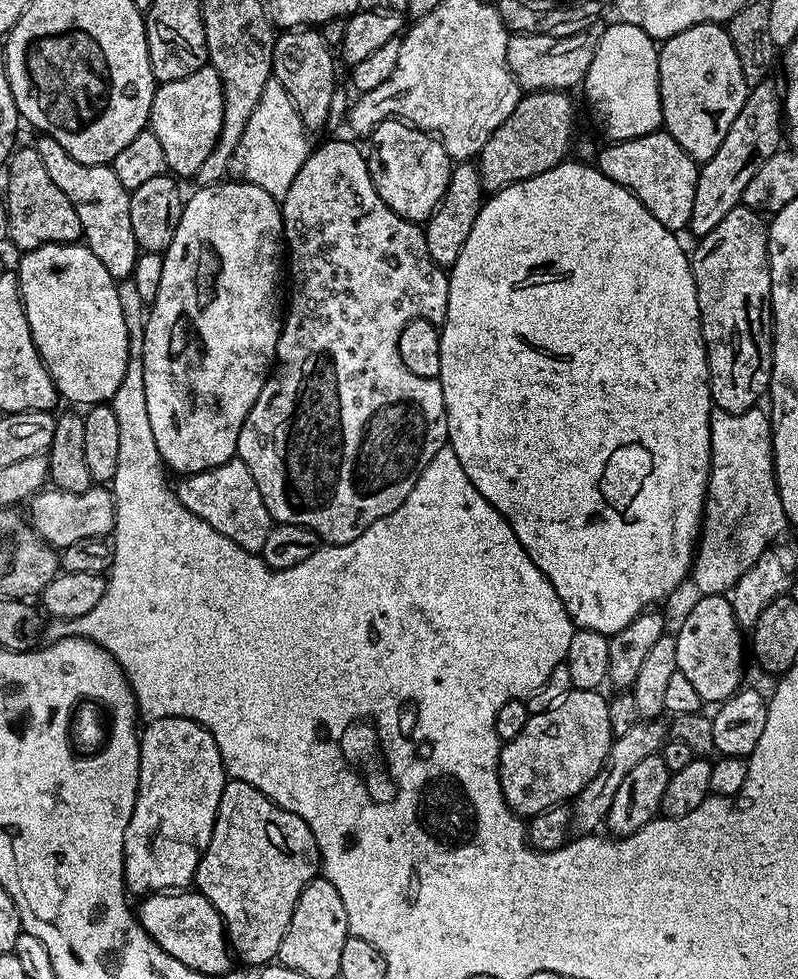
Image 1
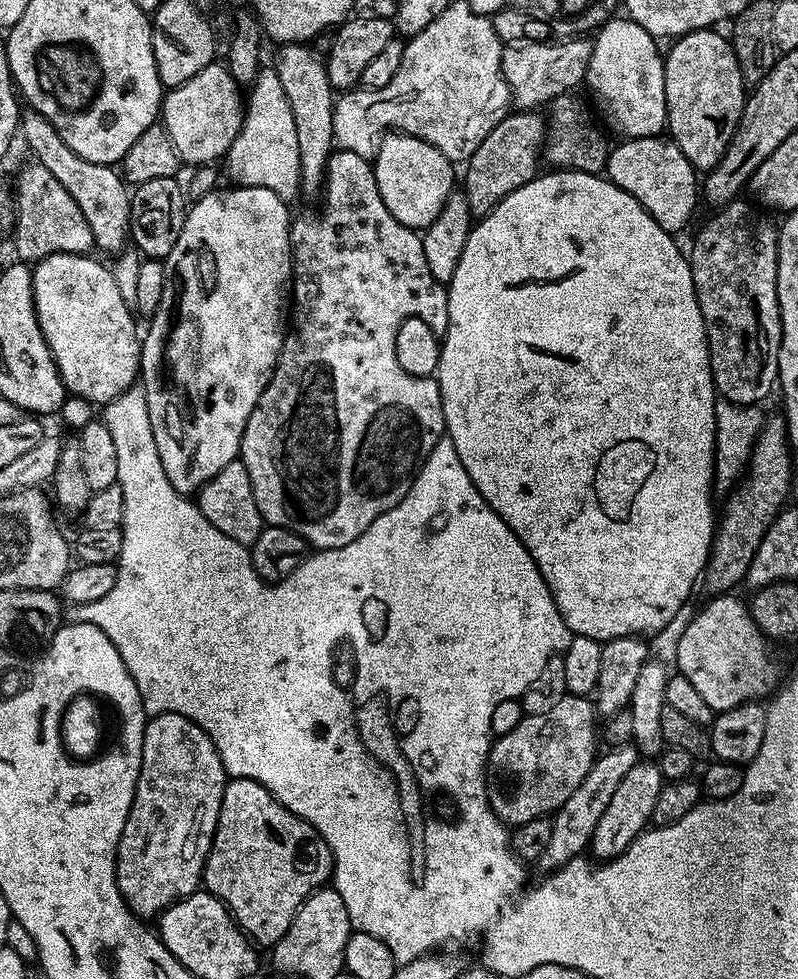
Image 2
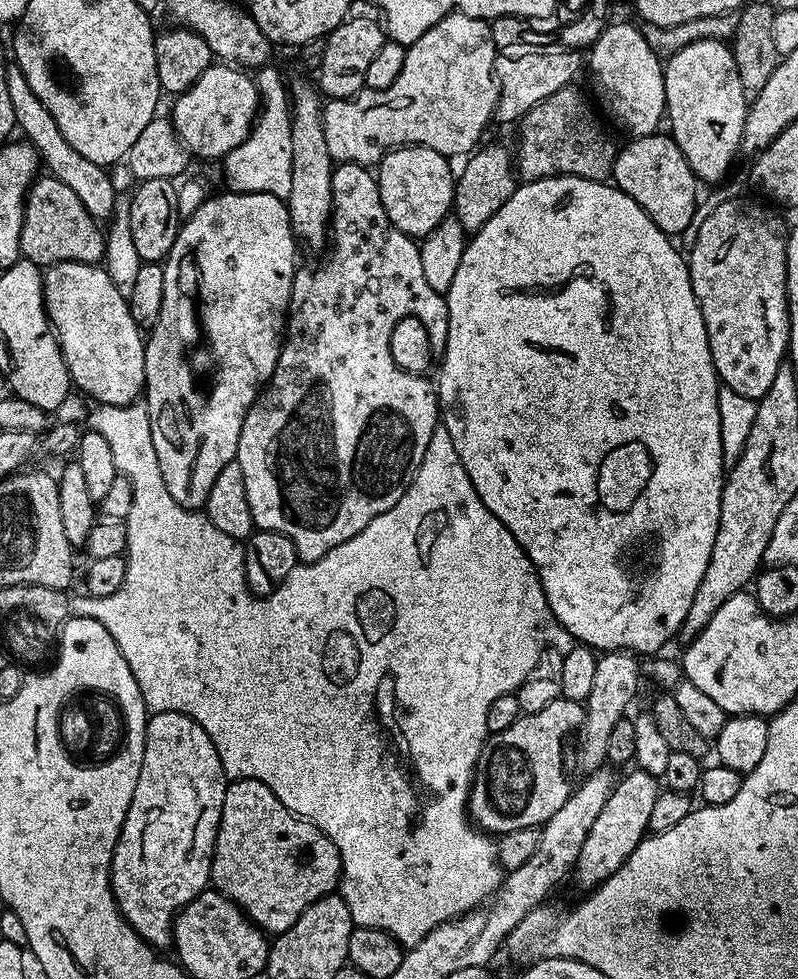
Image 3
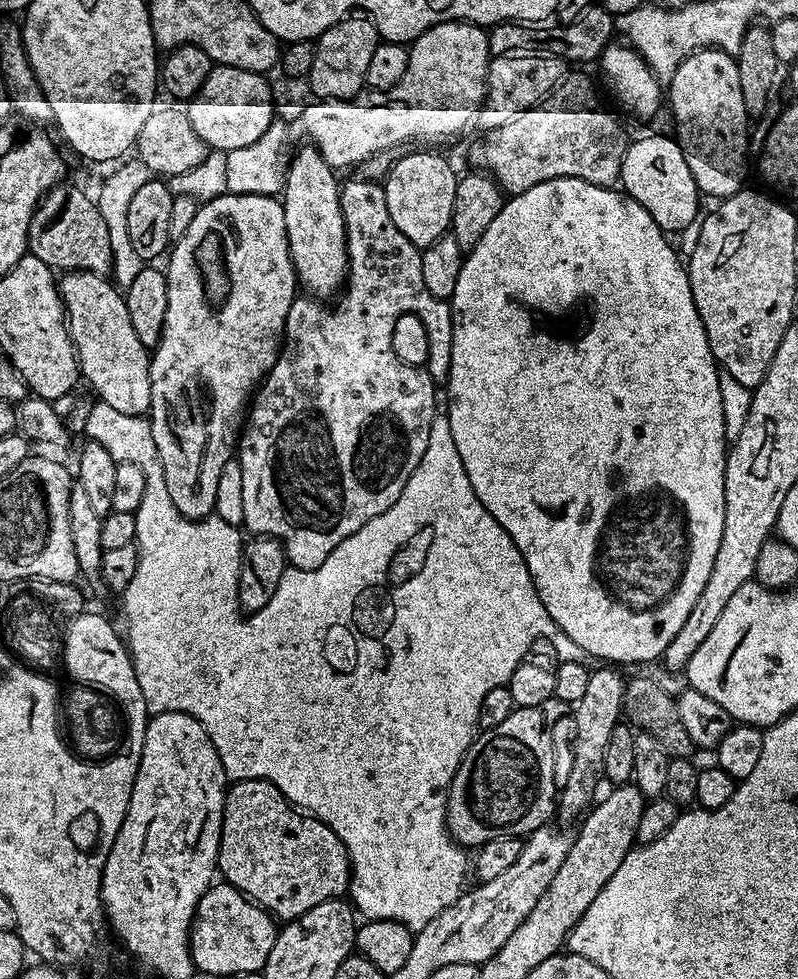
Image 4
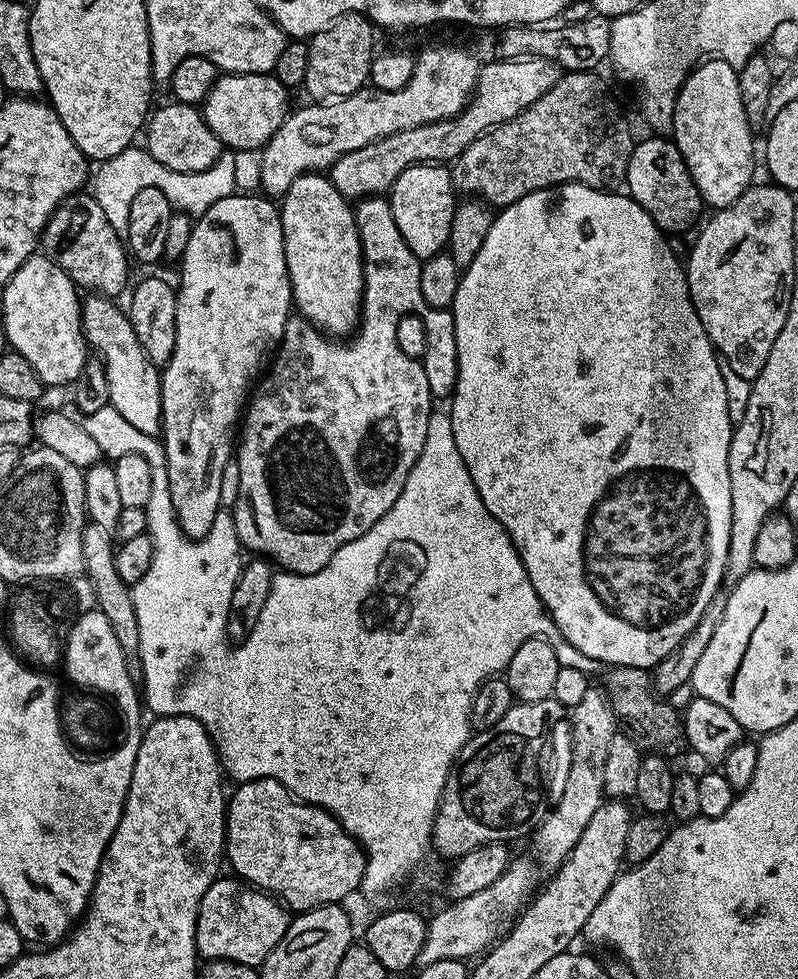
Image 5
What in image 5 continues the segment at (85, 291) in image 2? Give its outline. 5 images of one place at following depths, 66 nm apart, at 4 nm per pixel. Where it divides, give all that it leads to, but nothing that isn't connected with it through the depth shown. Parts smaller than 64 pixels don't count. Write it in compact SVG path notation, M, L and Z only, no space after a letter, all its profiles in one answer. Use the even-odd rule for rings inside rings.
M92 294L82 304L82 327L85 341L101 352L105 378L108 381L108 403L126 422L131 422L142 434L159 437L162 432L160 415L160 377L157 365L142 350L128 321L125 309L109 297Z

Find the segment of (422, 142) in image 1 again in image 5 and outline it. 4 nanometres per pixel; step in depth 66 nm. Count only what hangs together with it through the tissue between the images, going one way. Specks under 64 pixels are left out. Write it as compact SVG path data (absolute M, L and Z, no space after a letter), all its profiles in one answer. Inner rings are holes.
M443 163L411 164L392 183L390 203L394 222L398 222L398 230L402 230L402 238L406 238L406 246L421 261L431 256L439 256L447 249L450 238L450 222L454 222L454 214L458 203L454 191L452 173Z

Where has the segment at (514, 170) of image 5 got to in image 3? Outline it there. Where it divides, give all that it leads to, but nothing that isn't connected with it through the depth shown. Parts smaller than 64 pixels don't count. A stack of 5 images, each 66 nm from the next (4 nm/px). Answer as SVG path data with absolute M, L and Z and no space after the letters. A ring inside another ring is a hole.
M569 86L558 90L558 94L550 94L550 98L538 102L538 106L524 115L518 124L518 176L521 181L541 180L547 176L581 176L604 182L611 177L618 144L608 137L607 130L600 125L596 117L597 109L589 100L576 86Z

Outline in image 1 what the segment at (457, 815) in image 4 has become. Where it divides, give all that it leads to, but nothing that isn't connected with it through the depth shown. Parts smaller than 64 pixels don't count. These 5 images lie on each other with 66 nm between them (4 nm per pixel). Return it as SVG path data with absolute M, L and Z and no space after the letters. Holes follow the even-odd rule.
M577 688L569 692L565 700L555 704L550 710L531 713L526 726L522 726L522 734L518 734L518 738L507 741L501 747L498 778L502 794L517 816L530 818L542 810L575 800L577 794L586 786L586 782L590 782L590 778L594 778L594 774L602 770L606 754L614 739L610 730L609 697L603 696L602 693L603 691L594 688L590 690Z

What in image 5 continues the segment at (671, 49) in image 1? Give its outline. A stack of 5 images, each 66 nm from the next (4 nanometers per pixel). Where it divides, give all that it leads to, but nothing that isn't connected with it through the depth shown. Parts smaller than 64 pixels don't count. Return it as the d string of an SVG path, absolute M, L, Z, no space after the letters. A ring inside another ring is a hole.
M708 58L696 65L676 93L670 136L678 146L698 186L700 199L709 209L725 208L746 189L752 187L756 160L752 157L754 130L746 122L746 110L742 106L742 93L738 90L739 71L719 58Z

